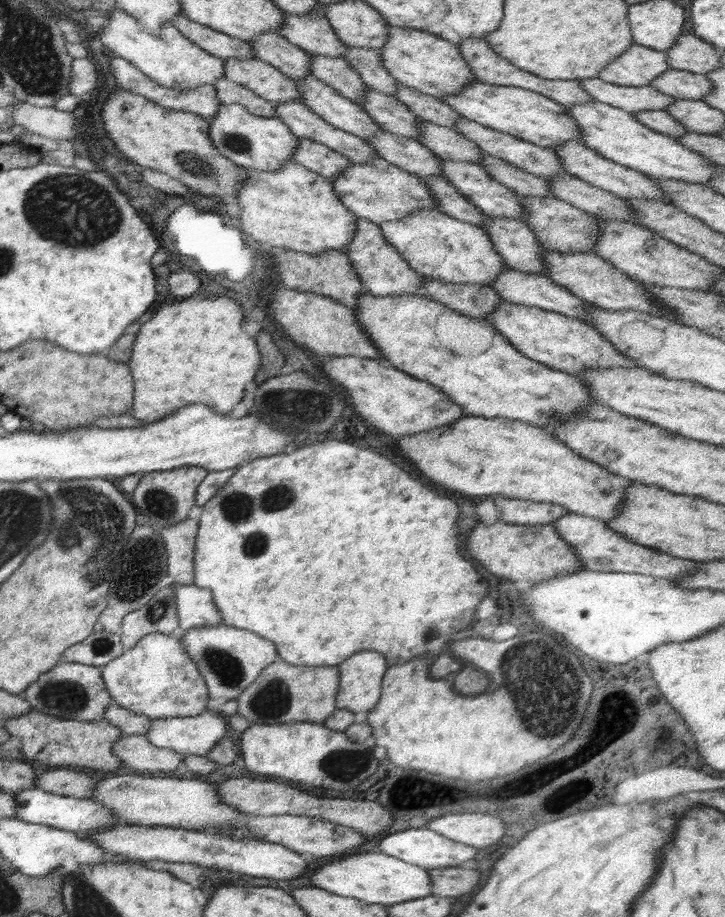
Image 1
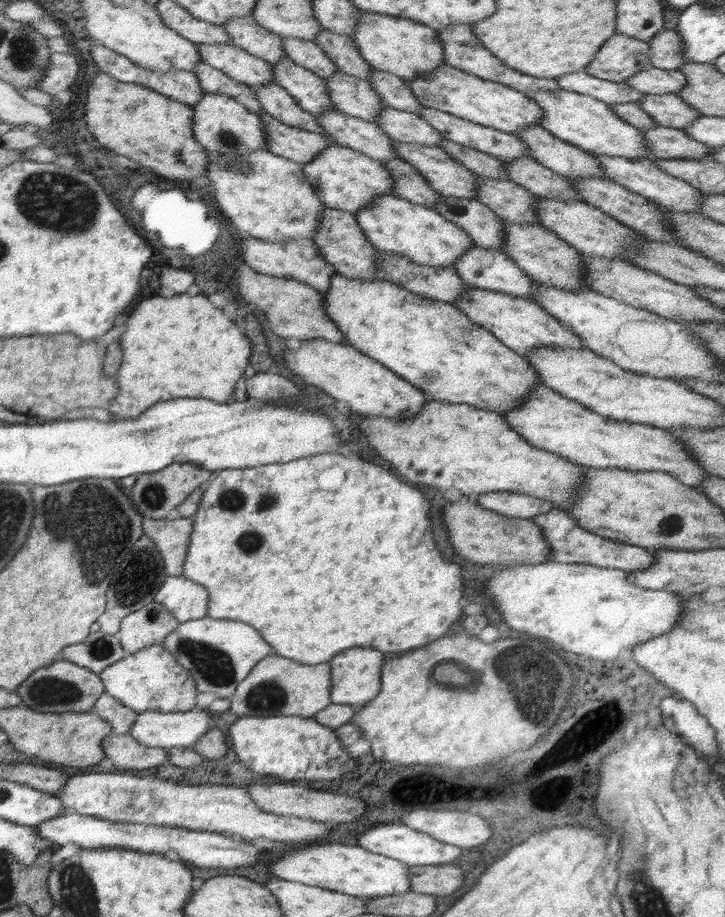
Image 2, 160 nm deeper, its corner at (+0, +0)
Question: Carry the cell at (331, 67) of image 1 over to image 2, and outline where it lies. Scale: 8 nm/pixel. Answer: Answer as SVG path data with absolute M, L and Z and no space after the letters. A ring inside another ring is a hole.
M283 37L282 46L291 61L311 70L316 76L326 79L338 71L336 63L326 57L326 54L312 41Z

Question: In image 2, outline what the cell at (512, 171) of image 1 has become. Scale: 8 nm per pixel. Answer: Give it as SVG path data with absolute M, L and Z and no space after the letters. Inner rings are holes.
M442 139L439 146L444 149L456 162L466 166L468 170L480 177L507 179L502 159L479 150Z

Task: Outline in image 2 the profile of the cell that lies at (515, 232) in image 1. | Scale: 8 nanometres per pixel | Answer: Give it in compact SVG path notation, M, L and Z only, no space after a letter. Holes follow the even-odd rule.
M443 195L435 204L434 209L440 216L450 222L455 222L464 233L468 234L470 239L474 240L476 247L504 252L504 246L506 246L506 233L503 231L505 229L505 220L498 218L497 214L487 206L476 200Z

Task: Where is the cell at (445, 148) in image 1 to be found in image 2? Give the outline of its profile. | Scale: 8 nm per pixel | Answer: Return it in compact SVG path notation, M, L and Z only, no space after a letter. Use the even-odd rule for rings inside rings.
M384 107L375 122L390 138L405 143L440 147L443 136L412 111Z

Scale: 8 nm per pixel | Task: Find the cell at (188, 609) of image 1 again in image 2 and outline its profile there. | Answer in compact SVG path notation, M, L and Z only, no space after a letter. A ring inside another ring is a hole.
M168 575L154 600L163 604L181 623L207 616L210 592L184 575Z

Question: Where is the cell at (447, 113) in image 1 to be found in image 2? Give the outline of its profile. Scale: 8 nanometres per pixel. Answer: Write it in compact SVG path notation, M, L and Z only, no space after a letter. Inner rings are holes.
M370 69L369 85L376 91L385 106L405 111L412 111L417 115L424 108L412 94L406 80L388 71Z

